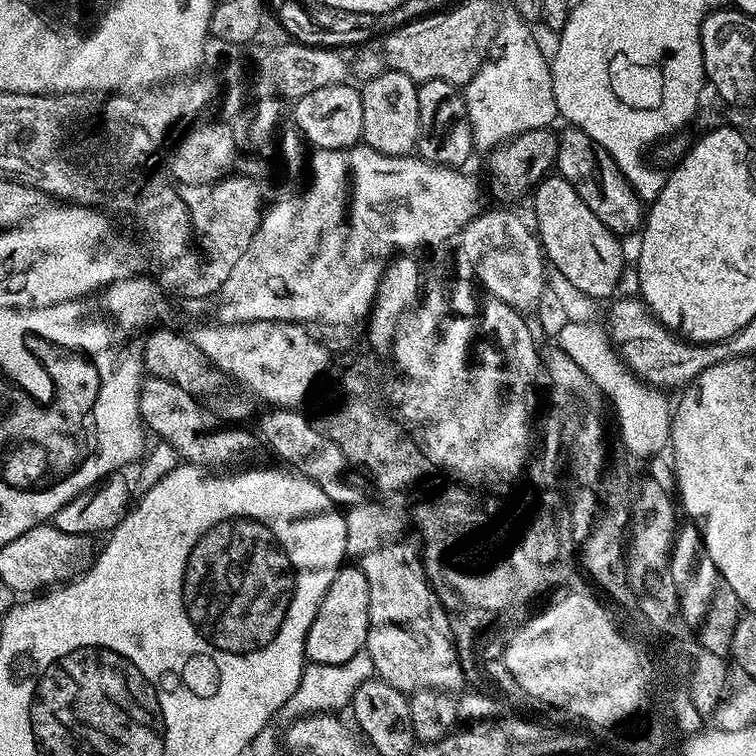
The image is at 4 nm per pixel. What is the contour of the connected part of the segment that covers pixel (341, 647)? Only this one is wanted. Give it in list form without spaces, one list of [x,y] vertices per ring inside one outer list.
[[[341,567],[337,572],[308,631],[306,656],[313,664],[350,662],[354,654],[365,651],[370,618],[370,582],[366,582],[366,574],[362,574],[360,567],[348,567]]]

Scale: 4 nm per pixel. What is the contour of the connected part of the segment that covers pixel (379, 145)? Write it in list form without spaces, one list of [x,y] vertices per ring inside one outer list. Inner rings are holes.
[[[385,70],[360,88],[363,143],[387,156],[411,156],[420,143],[418,84],[406,74]]]

